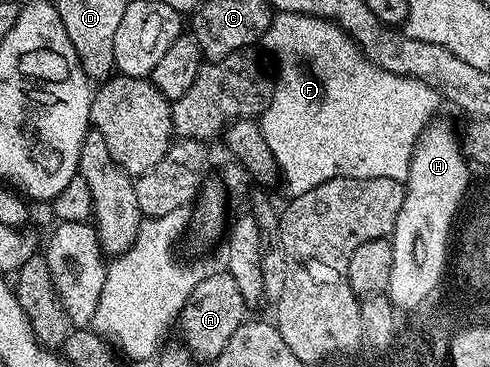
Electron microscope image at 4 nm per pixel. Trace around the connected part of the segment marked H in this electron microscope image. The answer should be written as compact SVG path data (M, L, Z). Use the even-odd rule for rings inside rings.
M429 125L420 136L420 142L412 153L408 180L404 186L402 212L394 224L390 241L394 261L390 263L388 299L401 311L413 311L417 300L433 291L438 280L438 267L448 253L448 238L454 234L452 221L461 213L460 201L468 190L468 166L462 142L444 126Z

